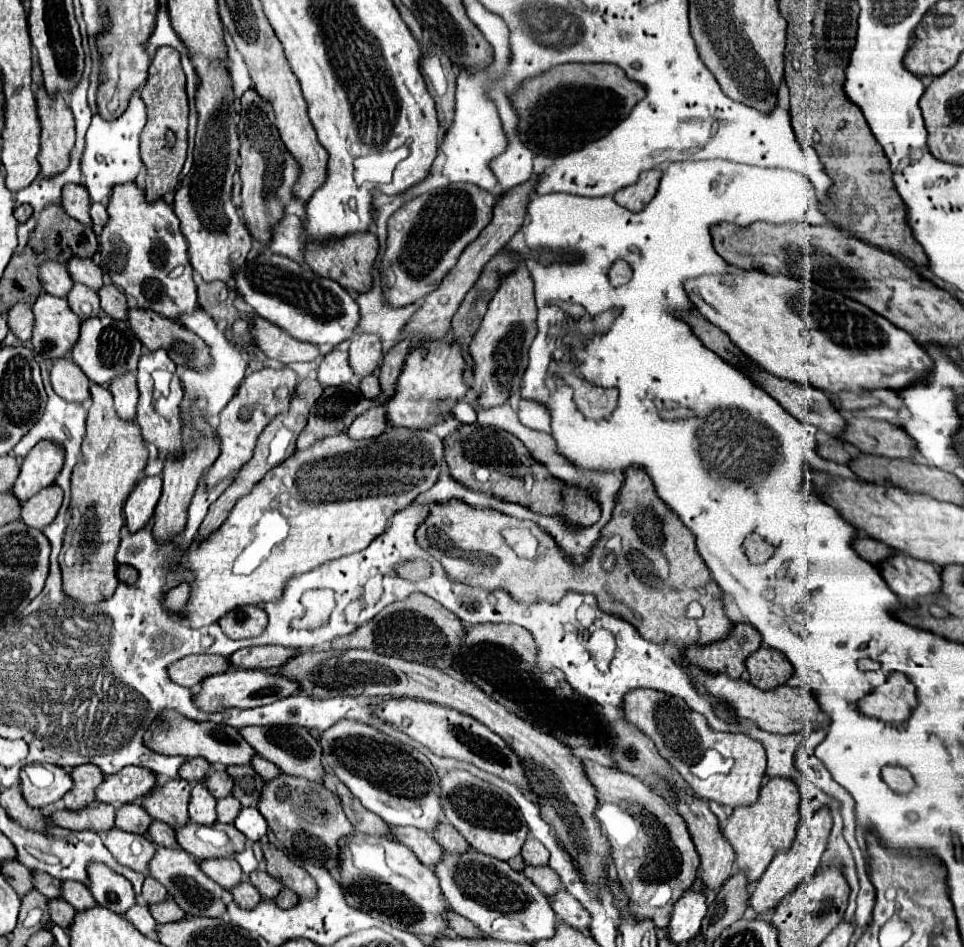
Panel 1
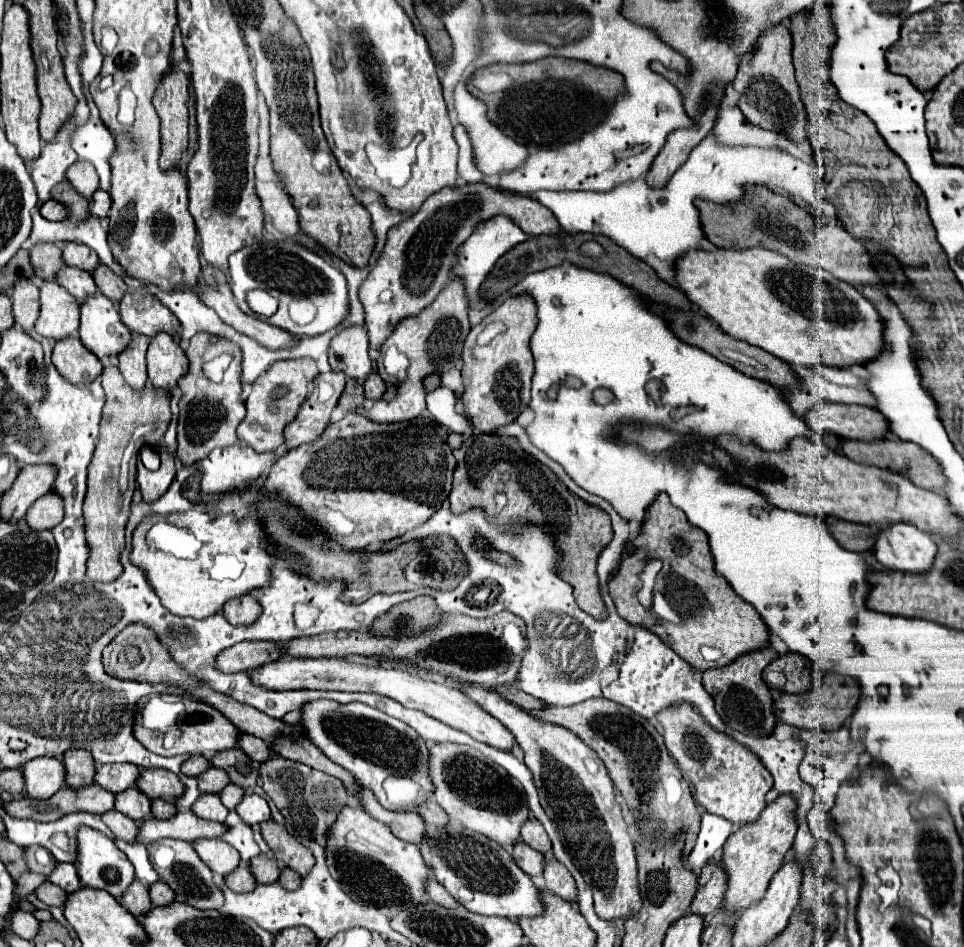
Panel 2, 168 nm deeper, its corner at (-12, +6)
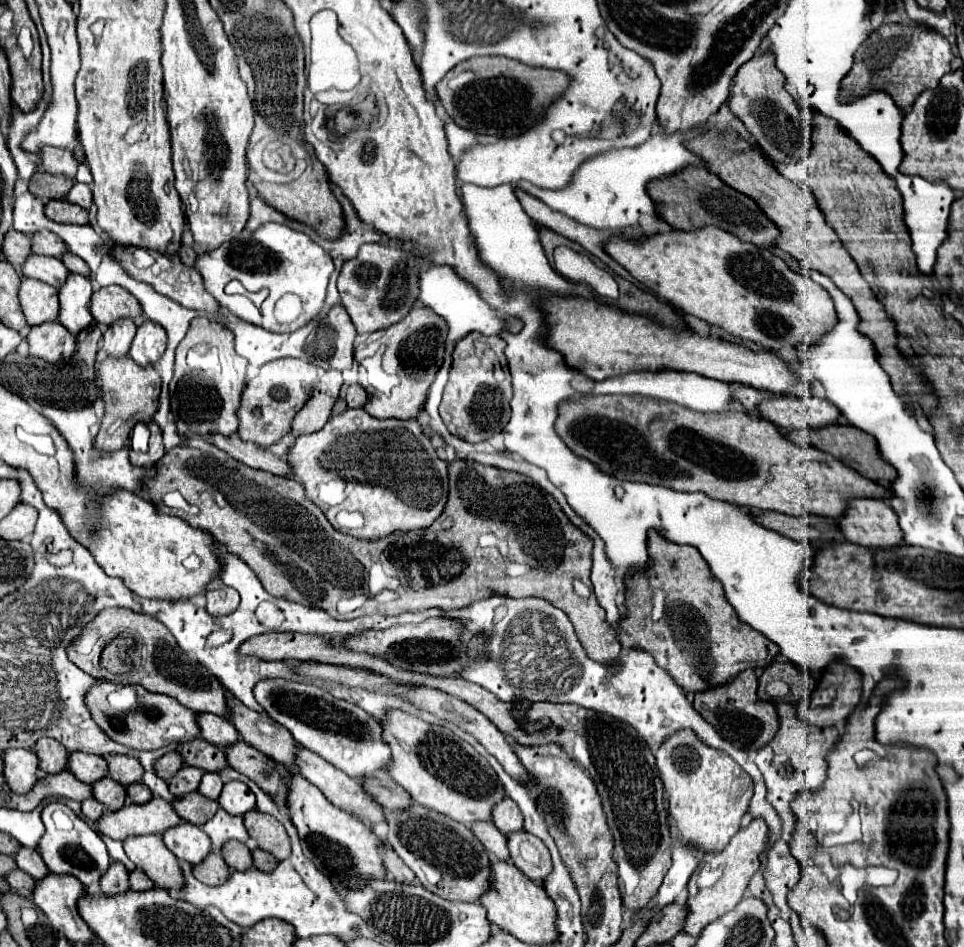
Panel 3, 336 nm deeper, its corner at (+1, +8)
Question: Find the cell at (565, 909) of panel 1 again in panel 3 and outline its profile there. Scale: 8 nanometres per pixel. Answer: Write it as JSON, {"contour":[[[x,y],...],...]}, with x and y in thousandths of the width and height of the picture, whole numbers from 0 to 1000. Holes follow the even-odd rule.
{"contour":[[[544,876],[531,879],[525,883],[525,891],[529,898],[529,908],[537,919],[541,919],[552,931],[562,933],[562,929],[573,919],[571,900],[564,889]]]}

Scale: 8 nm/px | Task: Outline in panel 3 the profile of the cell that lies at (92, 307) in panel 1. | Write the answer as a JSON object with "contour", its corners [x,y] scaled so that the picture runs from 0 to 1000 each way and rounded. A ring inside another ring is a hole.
{"contour":[[[31,268],[31,272],[27,272],[27,277],[23,281],[23,289],[27,294],[48,298],[48,300],[52,300],[52,302],[56,302],[60,306],[60,302],[66,300],[66,296],[71,291],[71,285],[60,272]]]}

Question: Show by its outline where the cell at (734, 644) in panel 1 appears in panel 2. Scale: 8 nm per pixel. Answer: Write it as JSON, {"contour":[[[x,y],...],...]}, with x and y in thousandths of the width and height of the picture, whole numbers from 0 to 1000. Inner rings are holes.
{"contour":[[[798,680],[794,684],[767,693],[767,697],[754,701],[750,705],[735,705],[733,710],[729,710],[729,724],[740,735],[744,754],[750,758],[750,762],[756,769],[779,775],[779,777],[796,777],[802,773],[802,769],[806,765],[806,758],[800,748],[802,737],[800,737],[798,724],[789,716],[789,710],[804,695],[806,695],[806,688]]]}

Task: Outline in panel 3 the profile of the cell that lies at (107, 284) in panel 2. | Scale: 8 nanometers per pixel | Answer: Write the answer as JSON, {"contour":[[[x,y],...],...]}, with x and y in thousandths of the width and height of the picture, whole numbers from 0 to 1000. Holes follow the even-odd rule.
{"contour":[[[66,266],[62,275],[66,277],[66,281],[68,281],[68,283],[71,283],[73,287],[79,287],[79,289],[87,289],[89,294],[93,291],[93,285],[89,283],[89,277],[87,277],[85,272],[81,272],[79,268],[73,268],[73,266]]]}

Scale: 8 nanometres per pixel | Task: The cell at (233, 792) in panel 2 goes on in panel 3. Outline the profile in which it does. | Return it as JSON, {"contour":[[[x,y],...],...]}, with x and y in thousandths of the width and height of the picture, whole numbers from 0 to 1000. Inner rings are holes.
{"contour":[[[214,815],[214,817],[210,819],[210,826],[207,826],[205,836],[207,836],[210,841],[218,843],[218,845],[224,845],[224,843],[228,841],[228,836],[230,836],[230,830],[232,830],[232,826],[230,826],[230,822],[228,822],[226,817]]]}

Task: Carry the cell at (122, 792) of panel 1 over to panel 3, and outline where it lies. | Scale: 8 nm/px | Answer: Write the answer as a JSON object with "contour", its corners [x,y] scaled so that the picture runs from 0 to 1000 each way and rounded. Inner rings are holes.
{"contour":[[[73,794],[68,811],[81,824],[85,824],[89,828],[95,828],[95,826],[108,822],[112,815],[110,803],[106,798],[95,798],[95,796],[85,796],[85,794]]]}

